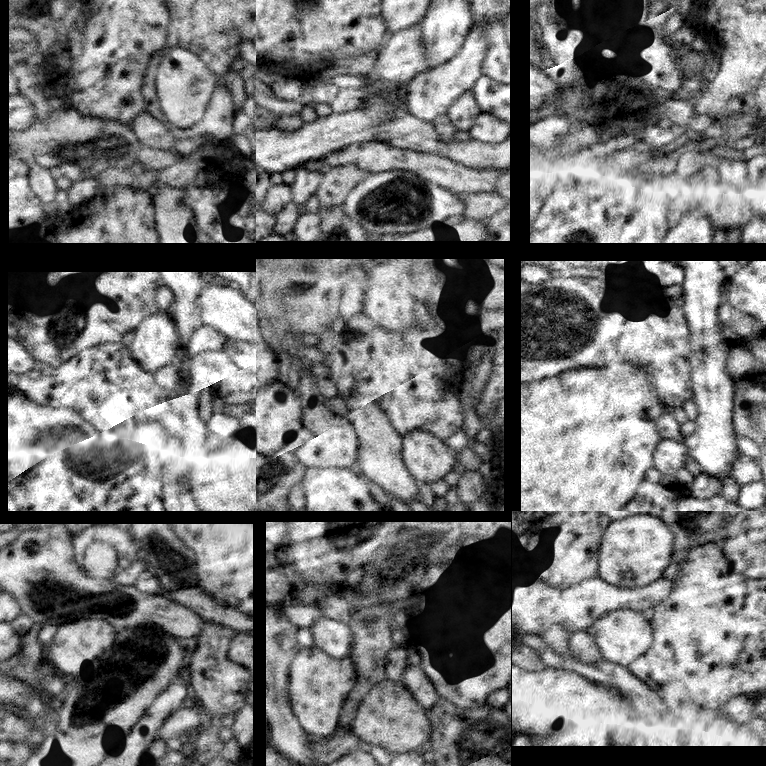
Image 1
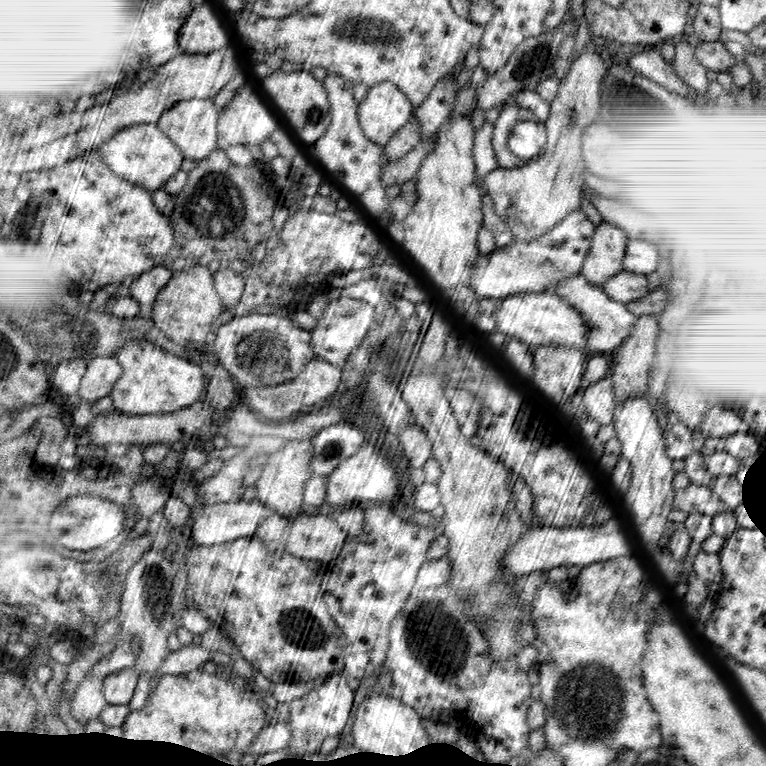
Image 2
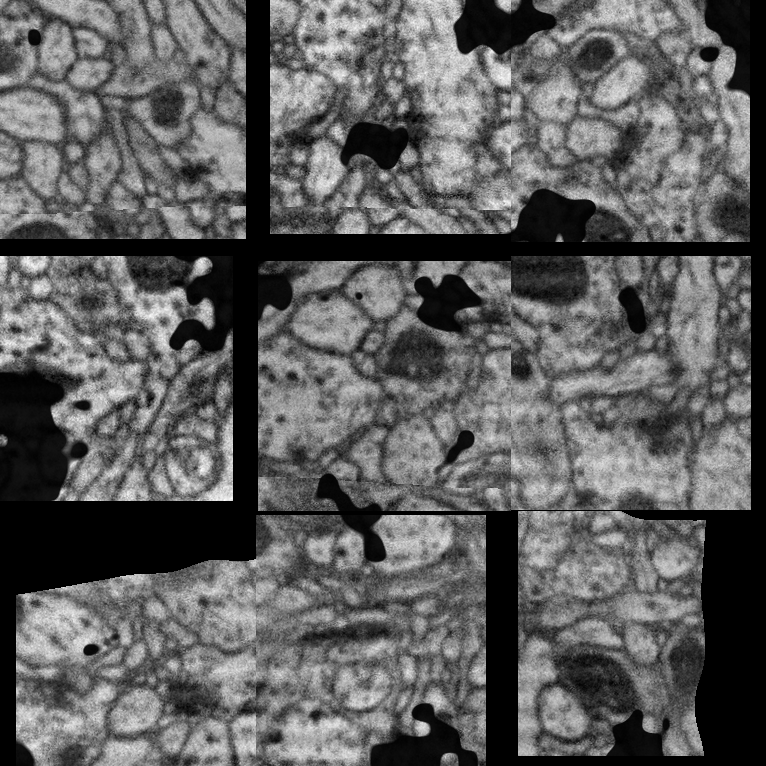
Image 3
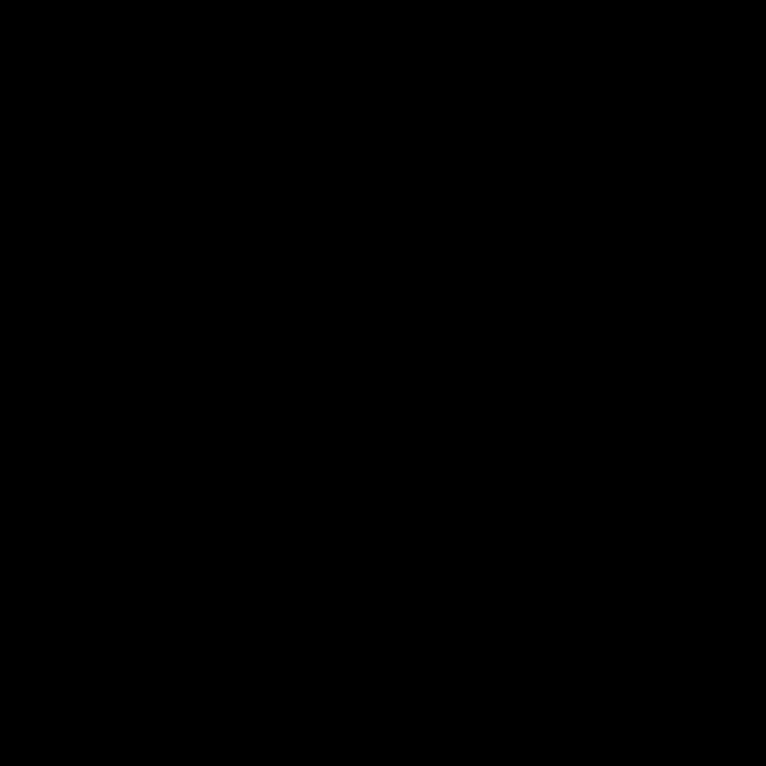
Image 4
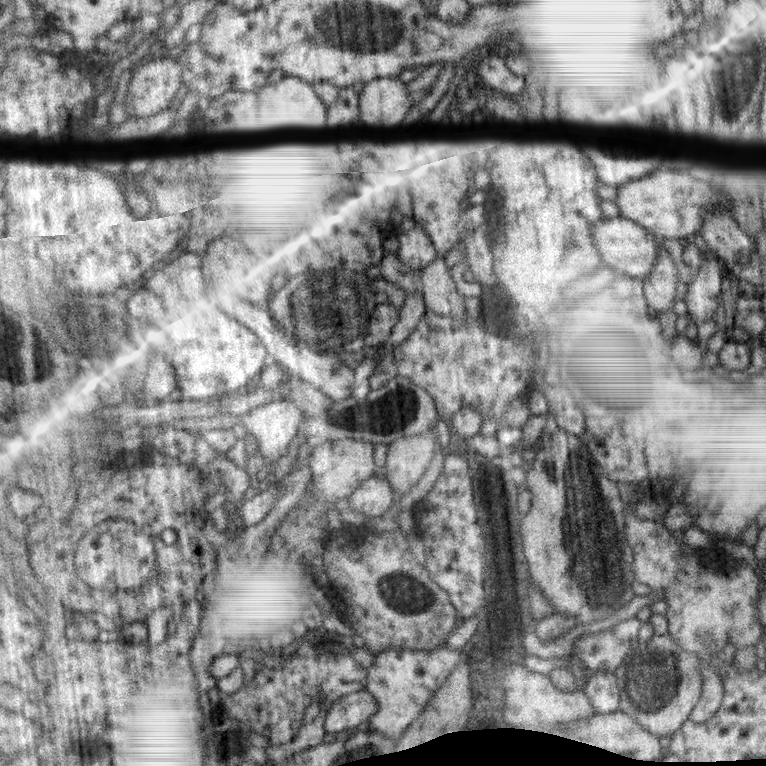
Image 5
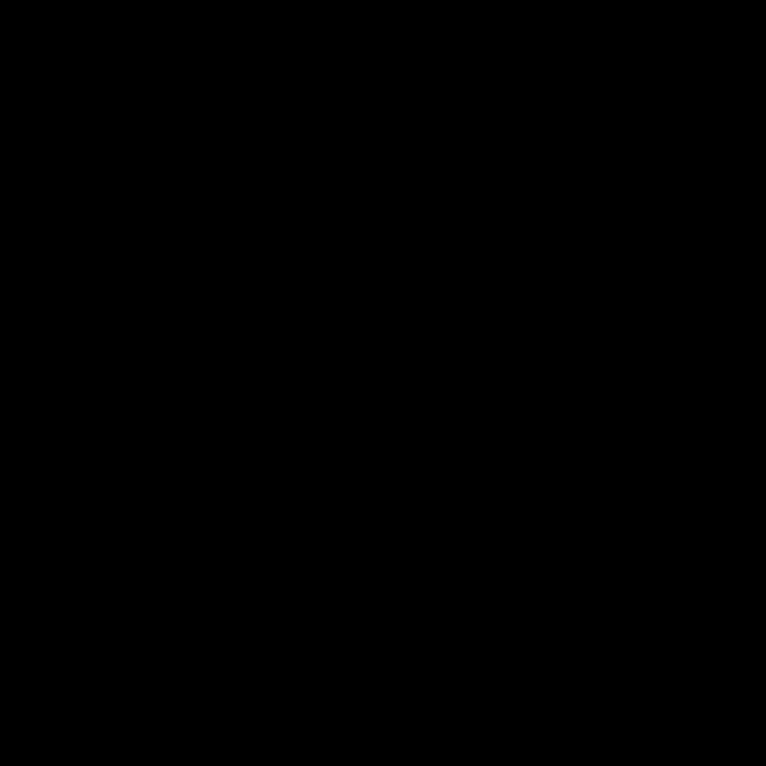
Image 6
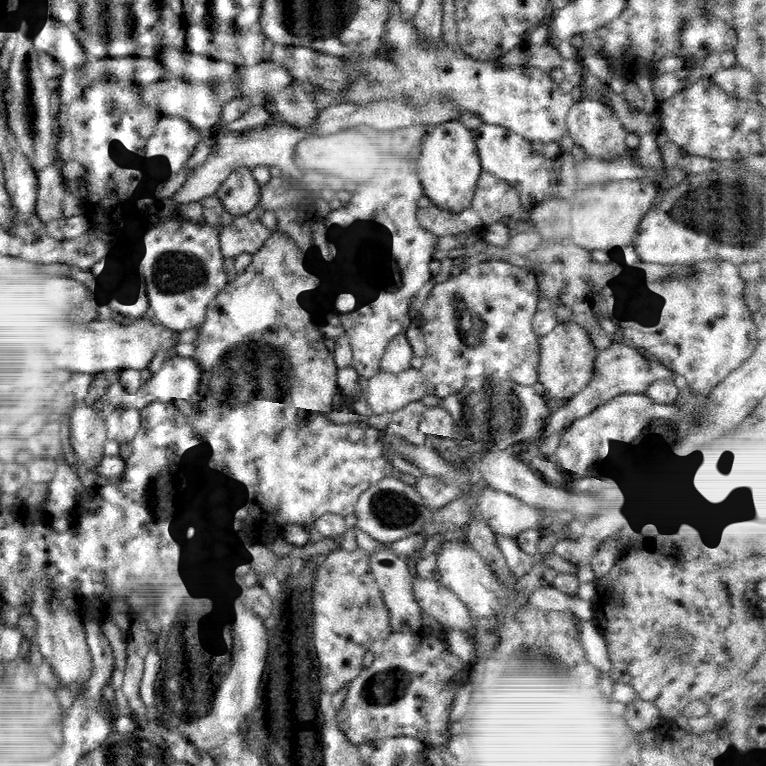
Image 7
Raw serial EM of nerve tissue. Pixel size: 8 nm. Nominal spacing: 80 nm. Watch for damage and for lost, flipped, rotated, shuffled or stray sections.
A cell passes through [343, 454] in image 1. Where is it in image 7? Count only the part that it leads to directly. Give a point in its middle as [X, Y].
[602, 217]

